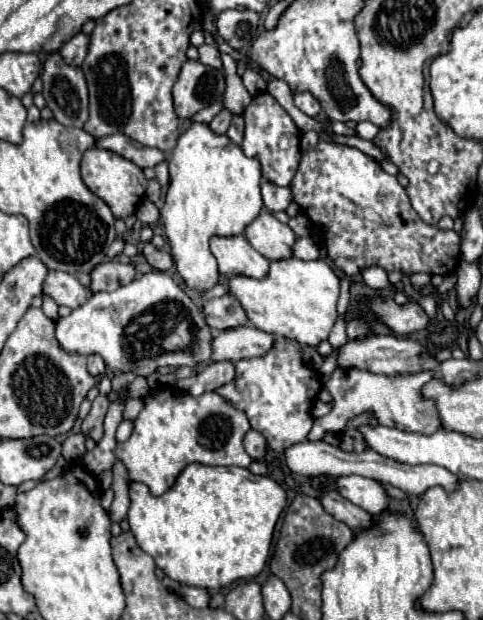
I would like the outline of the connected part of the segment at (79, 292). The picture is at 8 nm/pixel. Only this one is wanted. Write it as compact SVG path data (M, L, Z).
M50 271L44 281L44 293L48 293L58 305L66 305L70 309L76 309L86 303L88 293L78 283L78 279L70 273L62 271Z

